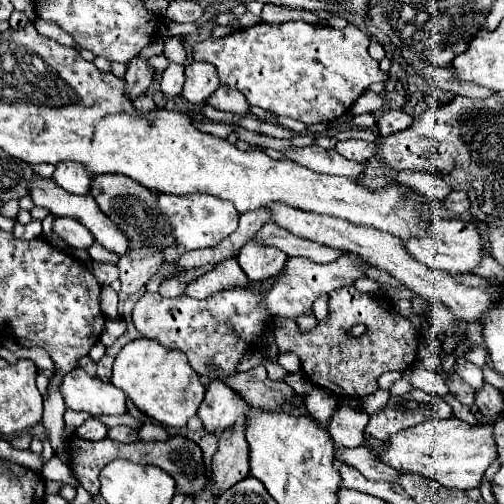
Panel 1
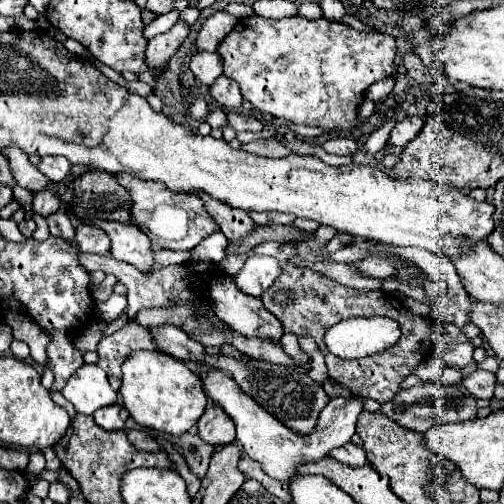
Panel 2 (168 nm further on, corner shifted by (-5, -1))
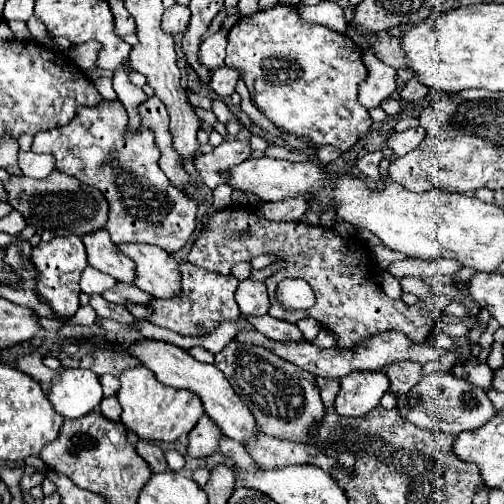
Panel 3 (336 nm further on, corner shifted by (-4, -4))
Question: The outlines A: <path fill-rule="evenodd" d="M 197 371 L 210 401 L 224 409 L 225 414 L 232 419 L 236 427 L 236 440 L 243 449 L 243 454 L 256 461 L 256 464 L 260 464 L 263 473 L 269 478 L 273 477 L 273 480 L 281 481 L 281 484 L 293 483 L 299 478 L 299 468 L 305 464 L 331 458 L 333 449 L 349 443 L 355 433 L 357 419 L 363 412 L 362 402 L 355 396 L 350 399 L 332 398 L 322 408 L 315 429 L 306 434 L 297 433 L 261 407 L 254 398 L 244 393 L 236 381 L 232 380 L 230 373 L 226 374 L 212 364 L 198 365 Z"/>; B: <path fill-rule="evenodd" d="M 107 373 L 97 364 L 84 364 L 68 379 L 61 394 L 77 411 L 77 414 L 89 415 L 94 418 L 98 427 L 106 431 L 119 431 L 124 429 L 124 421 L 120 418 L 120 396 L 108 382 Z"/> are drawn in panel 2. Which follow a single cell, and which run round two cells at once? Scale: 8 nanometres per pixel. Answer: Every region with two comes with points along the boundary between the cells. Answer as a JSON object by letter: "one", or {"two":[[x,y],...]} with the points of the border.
{"A":"one","B":{"two":[[119,403],[98,408],[91,416]]}}

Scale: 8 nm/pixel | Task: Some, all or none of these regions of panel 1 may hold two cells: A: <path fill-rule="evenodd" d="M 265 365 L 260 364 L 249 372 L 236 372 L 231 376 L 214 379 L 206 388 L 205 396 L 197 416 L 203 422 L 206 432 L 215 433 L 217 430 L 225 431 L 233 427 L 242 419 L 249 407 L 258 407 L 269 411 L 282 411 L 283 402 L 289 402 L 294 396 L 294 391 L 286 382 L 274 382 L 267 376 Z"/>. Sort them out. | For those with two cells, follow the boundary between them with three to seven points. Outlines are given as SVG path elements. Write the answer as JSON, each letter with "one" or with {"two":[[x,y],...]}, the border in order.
{"A":{"two":[[220,378],[235,391],[250,406]]}}

